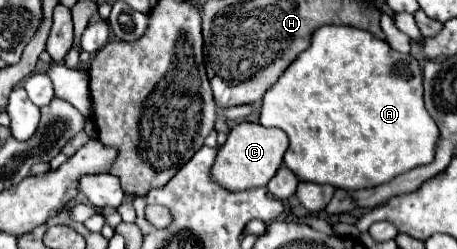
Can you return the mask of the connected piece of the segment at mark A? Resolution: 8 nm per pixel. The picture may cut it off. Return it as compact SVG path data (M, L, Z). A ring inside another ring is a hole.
M326 25L314 31L310 47L294 59L280 79L266 91L260 125L280 127L290 139L284 165L300 179L358 191L382 185L434 159L438 127L422 101L422 71L412 55L394 51L386 41L354 27Z

